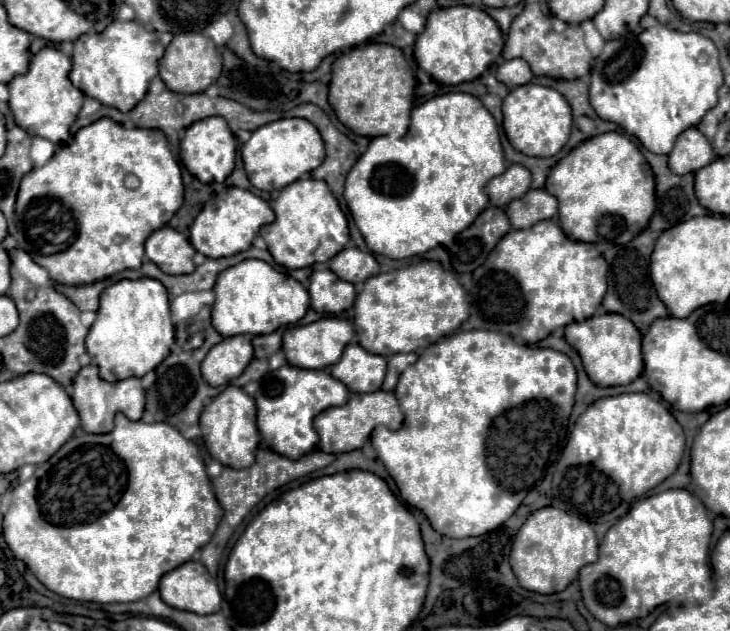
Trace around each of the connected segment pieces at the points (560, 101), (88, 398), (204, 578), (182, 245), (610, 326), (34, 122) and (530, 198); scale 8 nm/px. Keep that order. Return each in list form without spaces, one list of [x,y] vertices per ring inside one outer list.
[[[527,83],[511,89],[509,95],[503,99],[503,129],[517,151],[531,157],[551,157],[569,139],[571,107],[559,91]]]
[[[95,365],[83,367],[73,383],[73,393],[71,399],[75,403],[75,409],[81,417],[81,425],[87,433],[109,433],[113,431],[113,417],[115,413],[125,413],[127,419],[139,421],[145,409],[145,389],[141,385],[141,379],[129,377],[123,379],[121,383],[105,383],[99,377],[99,369]]]
[[[187,561],[181,567],[165,573],[159,583],[159,593],[165,603],[199,615],[219,611],[221,593],[199,561]]]
[[[161,227],[149,235],[145,255],[167,275],[185,275],[195,269],[193,245],[183,233],[171,227]]]
[[[605,313],[599,317],[589,317],[583,323],[569,323],[565,327],[565,339],[583,359],[585,371],[595,385],[615,387],[629,385],[643,371],[643,355],[641,355],[641,333],[637,327],[617,313]]]
[[[43,47],[37,55],[33,55],[29,71],[9,81],[9,107],[17,125],[31,135],[49,139],[55,145],[65,143],[71,137],[69,127],[77,119],[85,99],[85,95],[69,81],[69,71],[71,59],[67,55],[55,47]]]
[[[529,189],[525,197],[507,205],[507,215],[513,229],[529,229],[535,223],[557,215],[557,199],[545,189]]]

